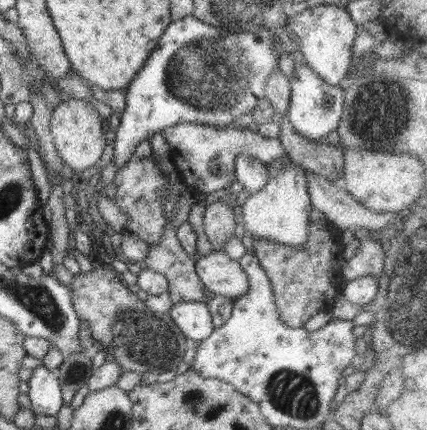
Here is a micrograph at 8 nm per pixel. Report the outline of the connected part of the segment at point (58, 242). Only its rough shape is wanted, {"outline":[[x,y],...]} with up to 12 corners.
{"outline":[[68,183],[51,187],[48,198],[49,251],[53,273],[70,287],[74,275],[64,267],[70,253],[66,220]]}

